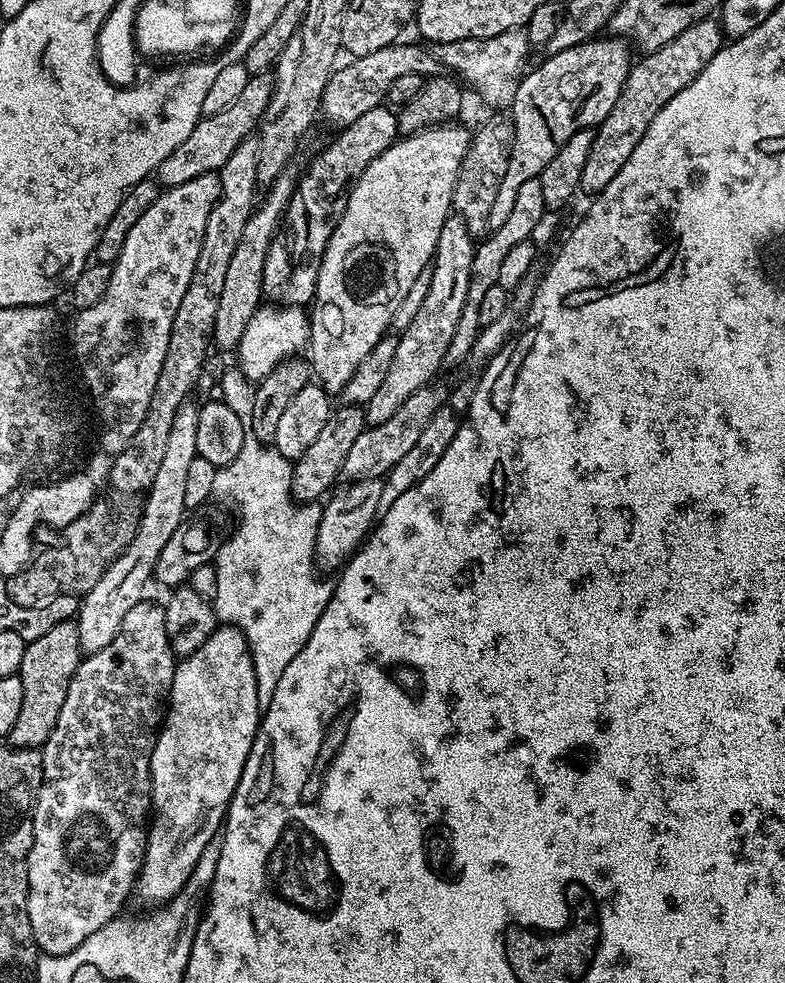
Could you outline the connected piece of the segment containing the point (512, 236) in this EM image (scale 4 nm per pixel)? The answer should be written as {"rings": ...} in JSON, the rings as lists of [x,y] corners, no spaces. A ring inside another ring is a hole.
{"rings":[[[539,178],[525,182],[518,189],[514,207],[510,210],[510,215],[506,218],[506,222],[502,222],[502,226],[491,229],[477,243],[476,253],[474,254],[474,262],[470,262],[470,290],[466,290],[466,306],[462,306],[462,318],[458,318],[458,327],[454,329],[454,338],[450,338],[450,346],[444,355],[444,364],[460,364],[465,359],[471,357],[472,347],[478,338],[482,327],[480,322],[480,311],[482,310],[482,298],[486,294],[486,290],[490,290],[490,286],[498,284],[498,274],[502,267],[502,262],[506,259],[507,252],[514,246],[518,246],[518,242],[526,242],[533,235],[531,232],[535,230],[536,223],[546,215],[546,202],[542,195],[542,182]]]}

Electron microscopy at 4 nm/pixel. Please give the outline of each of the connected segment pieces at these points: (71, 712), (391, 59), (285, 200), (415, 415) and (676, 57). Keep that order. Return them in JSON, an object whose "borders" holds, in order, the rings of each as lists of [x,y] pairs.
{"borders":[[[[142,602],[134,606],[134,610],[126,610],[126,618],[122,618],[122,626],[110,642],[102,650],[85,655],[76,667],[74,678],[70,682],[70,690],[66,690],[66,702],[62,702],[62,714],[58,714],[58,722],[50,734],[50,738],[42,745],[44,753],[44,782],[36,793],[36,807],[32,810],[32,849],[28,855],[28,913],[30,926],[36,939],[36,947],[46,956],[65,956],[70,954],[90,934],[102,930],[110,921],[121,915],[120,907],[131,897],[140,874],[140,863],[144,860],[146,843],[146,821],[150,816],[150,789],[152,780],[148,777],[148,763],[152,757],[152,747],[156,744],[156,734],[162,727],[166,715],[168,694],[172,691],[172,679],[176,673],[178,657],[170,646],[170,638],[166,634],[166,618],[164,609],[158,603]]],[[[397,42],[390,48],[374,50],[374,54],[349,59],[345,68],[337,67],[328,79],[319,115],[336,124],[337,129],[341,129],[354,122],[354,118],[362,118],[366,110],[381,107],[385,103],[390,86],[402,74],[418,74],[425,78],[441,75],[442,67],[427,47],[419,48],[416,44],[404,43]]],[[[284,171],[273,184],[267,185],[265,194],[256,206],[252,216],[246,222],[246,230],[242,230],[242,238],[238,242],[238,250],[234,250],[230,257],[230,266],[226,270],[226,279],[222,286],[222,295],[218,297],[218,311],[214,313],[214,330],[212,331],[212,344],[220,348],[239,349],[242,334],[246,334],[246,326],[250,326],[250,318],[254,318],[256,309],[261,307],[264,293],[264,267],[266,266],[266,254],[270,250],[272,240],[279,232],[284,218],[284,212],[288,209],[290,198],[296,189],[297,177],[291,176],[291,171]]],[[[433,382],[426,388],[414,390],[414,394],[410,394],[410,398],[398,406],[398,414],[394,414],[394,418],[386,418],[386,422],[365,427],[364,432],[358,434],[354,446],[350,446],[350,454],[346,454],[341,477],[348,482],[387,477],[388,471],[398,466],[399,460],[418,443],[418,438],[422,438],[422,430],[430,426],[430,418],[434,418],[434,414],[445,404],[445,389],[440,389],[438,385]]],[[[715,19],[699,20],[694,22],[694,26],[682,30],[678,38],[666,42],[666,46],[662,46],[657,52],[641,55],[633,63],[628,69],[622,94],[618,94],[618,102],[614,102],[610,114],[606,114],[603,122],[594,129],[594,146],[590,146],[590,154],[582,170],[581,193],[598,194],[606,190],[606,186],[610,186],[618,170],[622,170],[626,158],[634,154],[634,146],[642,142],[642,134],[650,130],[650,122],[654,122],[658,110],[662,110],[662,106],[666,106],[666,102],[670,102],[674,94],[686,90],[686,86],[690,86],[690,82],[694,82],[698,74],[702,74],[706,62],[710,62],[710,58],[714,58],[717,50],[725,47],[725,44],[724,30]]]]}

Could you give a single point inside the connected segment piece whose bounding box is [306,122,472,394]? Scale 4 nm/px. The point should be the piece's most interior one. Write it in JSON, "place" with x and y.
{"place":[388,234]}

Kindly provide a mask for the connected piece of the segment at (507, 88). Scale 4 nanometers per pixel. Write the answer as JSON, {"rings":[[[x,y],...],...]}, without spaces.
{"rings":[[[515,28],[506,30],[494,38],[485,40],[462,38],[450,44],[452,48],[444,48],[444,52],[440,52],[440,56],[448,60],[444,68],[453,73],[458,72],[456,74],[466,84],[467,82],[472,84],[473,90],[492,107],[492,110],[511,109],[518,77],[525,71],[524,59],[527,58],[528,51],[530,51],[527,31],[524,28]]]}

